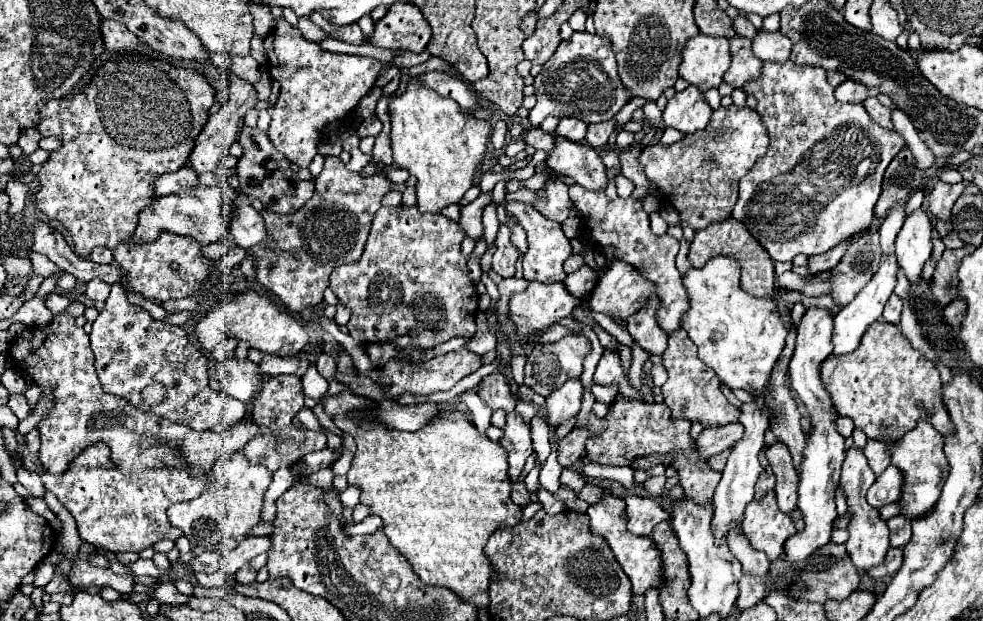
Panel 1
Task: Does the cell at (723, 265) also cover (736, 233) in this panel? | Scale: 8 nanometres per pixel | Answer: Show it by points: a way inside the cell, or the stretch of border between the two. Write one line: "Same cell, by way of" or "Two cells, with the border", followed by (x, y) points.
Two cells, with the border (693, 267), (702, 268), (714, 256), (731, 256), (738, 260), (741, 266), (741, 289), (756, 298), (773, 298)

